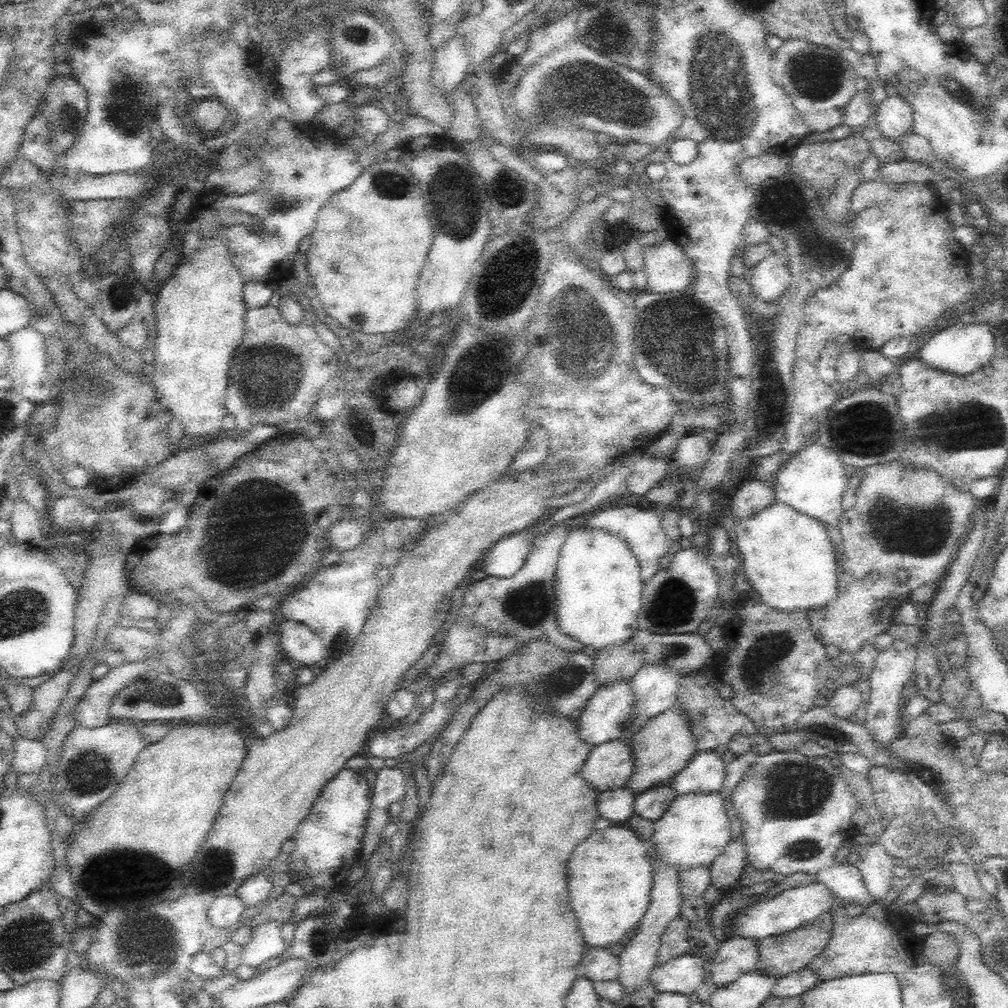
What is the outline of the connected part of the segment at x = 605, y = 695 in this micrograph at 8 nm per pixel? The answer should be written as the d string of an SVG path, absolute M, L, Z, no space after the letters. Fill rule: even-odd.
M616 681L614 684L600 686L576 720L580 739L592 746L619 740L625 736L624 730L632 724L632 708L634 697L628 681Z

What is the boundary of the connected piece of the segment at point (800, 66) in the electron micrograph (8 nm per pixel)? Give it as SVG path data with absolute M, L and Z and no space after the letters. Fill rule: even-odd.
M784 40L778 50L773 51L770 64L770 74L776 85L780 85L785 93L792 99L794 107L798 109L804 123L808 125L809 132L826 132L842 125L845 106L856 94L856 73L836 50L815 45L806 40Z

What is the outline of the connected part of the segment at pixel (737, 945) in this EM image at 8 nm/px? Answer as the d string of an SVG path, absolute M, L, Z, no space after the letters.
M728 935L720 941L709 961L712 987L730 984L744 973L756 971L758 960L758 945L754 939Z

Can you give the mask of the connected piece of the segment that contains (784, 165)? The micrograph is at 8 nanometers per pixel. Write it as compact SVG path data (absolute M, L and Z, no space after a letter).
M788 152L764 153L756 158L746 158L744 164L739 164L739 175L752 187L792 172L793 164Z

